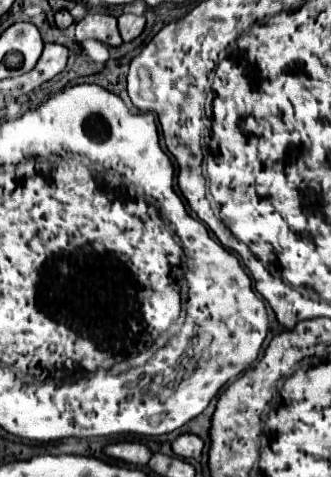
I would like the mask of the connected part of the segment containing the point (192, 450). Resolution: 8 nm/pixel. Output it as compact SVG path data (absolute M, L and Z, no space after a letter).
M182 434L172 442L172 450L180 458L194 458L198 460L204 450L204 440L196 434Z

